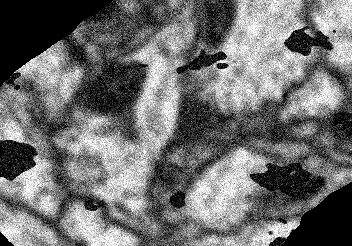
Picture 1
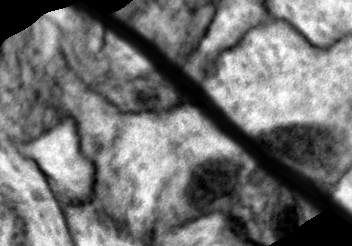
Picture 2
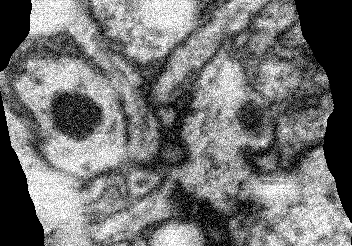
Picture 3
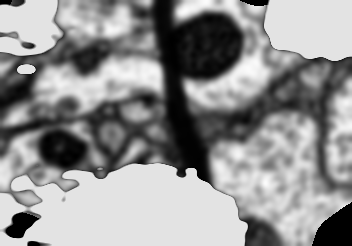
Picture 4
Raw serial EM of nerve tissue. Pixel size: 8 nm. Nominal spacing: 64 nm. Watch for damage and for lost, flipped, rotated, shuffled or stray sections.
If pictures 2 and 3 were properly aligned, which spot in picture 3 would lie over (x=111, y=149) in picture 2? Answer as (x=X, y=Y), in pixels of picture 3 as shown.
(x=191, y=204)

